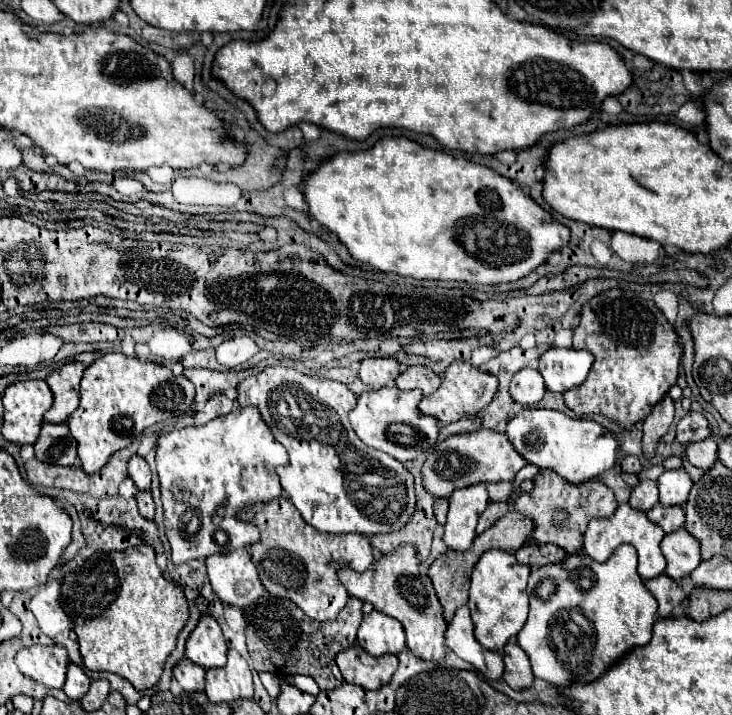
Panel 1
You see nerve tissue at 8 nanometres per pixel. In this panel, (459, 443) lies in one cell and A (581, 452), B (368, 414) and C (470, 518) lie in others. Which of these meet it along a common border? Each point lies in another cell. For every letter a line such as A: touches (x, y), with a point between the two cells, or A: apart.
A: touches (515, 448)
B: touches (432, 449)
C: touches (466, 486)

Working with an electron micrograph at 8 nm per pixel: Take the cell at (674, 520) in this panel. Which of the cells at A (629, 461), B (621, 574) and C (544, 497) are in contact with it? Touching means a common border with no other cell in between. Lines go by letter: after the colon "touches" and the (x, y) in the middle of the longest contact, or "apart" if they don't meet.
A: apart
B: apart
C: apart

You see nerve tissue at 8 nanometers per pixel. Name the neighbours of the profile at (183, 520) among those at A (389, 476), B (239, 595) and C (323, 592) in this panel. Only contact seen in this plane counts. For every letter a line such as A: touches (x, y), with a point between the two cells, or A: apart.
A: touches (276, 440)
B: touches (227, 552)
C: touches (259, 533)

